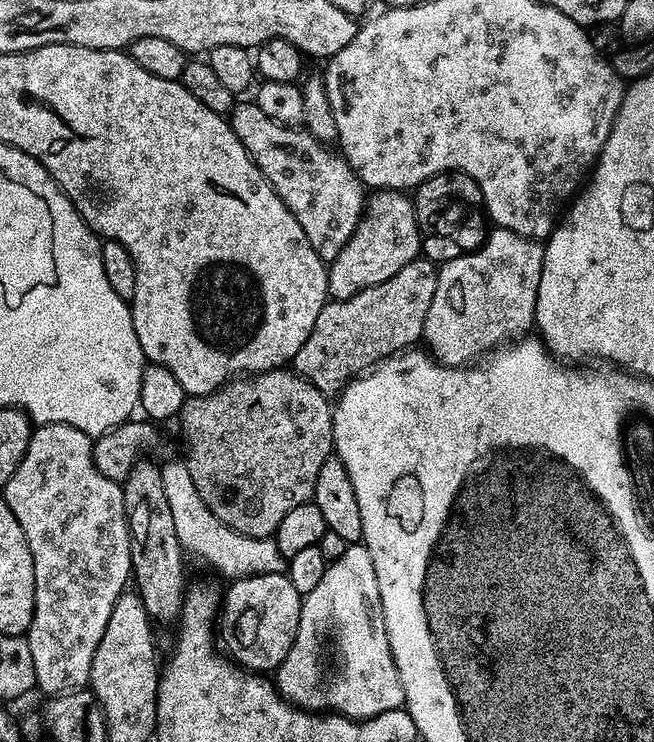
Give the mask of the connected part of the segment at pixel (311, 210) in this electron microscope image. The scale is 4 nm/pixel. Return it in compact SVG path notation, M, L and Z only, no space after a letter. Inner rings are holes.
M254 102L233 103L230 123L238 142L242 142L266 182L270 182L270 186L276 191L278 198L282 198L290 214L298 218L298 226L302 226L306 238L310 238L310 246L314 246L318 258L325 262L335 260L342 246L350 242L361 216L364 215L366 186L357 178L356 171L349 166L339 151L331 152L332 148L327 143L312 137L303 127L279 124L274 122L274 118L266 118L266 114L262 114L262 110L258 110Z

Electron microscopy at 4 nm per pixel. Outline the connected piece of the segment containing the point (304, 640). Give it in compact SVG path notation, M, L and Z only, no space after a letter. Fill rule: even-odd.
M349 543L347 550L342 554L342 558L331 561L328 569L322 574L322 579L318 581L318 586L314 590L303 593L300 602L300 621L296 636L292 639L290 650L286 658L279 664L274 672L274 683L277 692L289 704L294 704L298 708L303 708L306 712L323 712L325 714L335 714L337 716L348 716L351 720L368 720L371 716L382 714L386 710L394 710L404 703L404 691L402 682L398 678L398 670L394 666L394 658L390 650L390 642L386 638L384 629L384 616L380 613L380 595L378 594L378 574L374 574L374 562L370 558L370 550L365 548L363 543Z

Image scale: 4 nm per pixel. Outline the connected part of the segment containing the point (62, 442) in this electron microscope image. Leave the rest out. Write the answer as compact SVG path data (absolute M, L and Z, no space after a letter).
M41 424L33 431L30 446L18 470L2 485L2 498L10 506L34 558L34 618L26 639L34 662L35 687L49 697L83 689L90 681L90 670L98 642L106 634L110 610L125 591L132 574L132 547L124 509L124 489L95 468L93 437L69 424Z

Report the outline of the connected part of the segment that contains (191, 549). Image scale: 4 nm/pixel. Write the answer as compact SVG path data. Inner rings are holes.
M183 459L164 462L160 473L166 502L169 503L170 514L173 515L174 530L177 531L180 546L185 553L191 557L196 556L216 570L221 570L230 580L260 576L262 573L284 572L287 569L287 559L278 550L273 537L242 535L214 516L195 489L194 478Z

